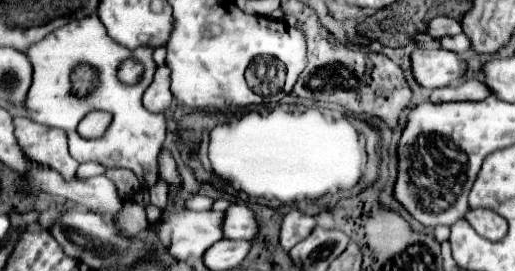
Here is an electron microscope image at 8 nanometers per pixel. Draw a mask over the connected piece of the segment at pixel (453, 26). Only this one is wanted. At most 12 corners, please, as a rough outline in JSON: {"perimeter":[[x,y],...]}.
{"perimeter":[[448,17],[434,18],[427,34],[441,46],[443,37],[463,33],[460,23]]}

